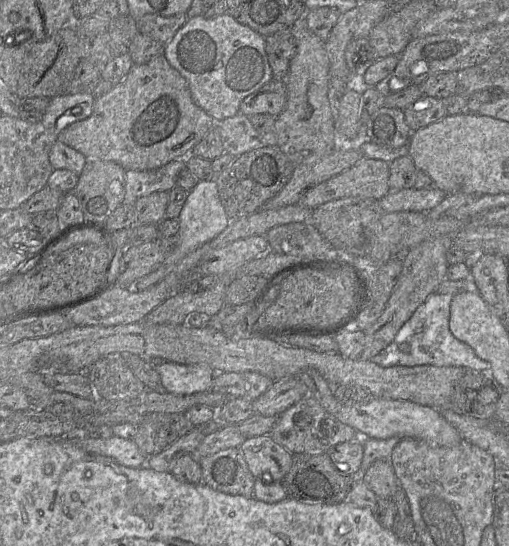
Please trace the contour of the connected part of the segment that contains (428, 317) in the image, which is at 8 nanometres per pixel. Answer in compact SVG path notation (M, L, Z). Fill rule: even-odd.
M432 294L400 328L394 340L371 361L390 368L395 366L415 367L422 365L436 367L463 367L468 370L491 374L491 366L479 358L467 344L456 339L450 331L450 306L454 294Z

